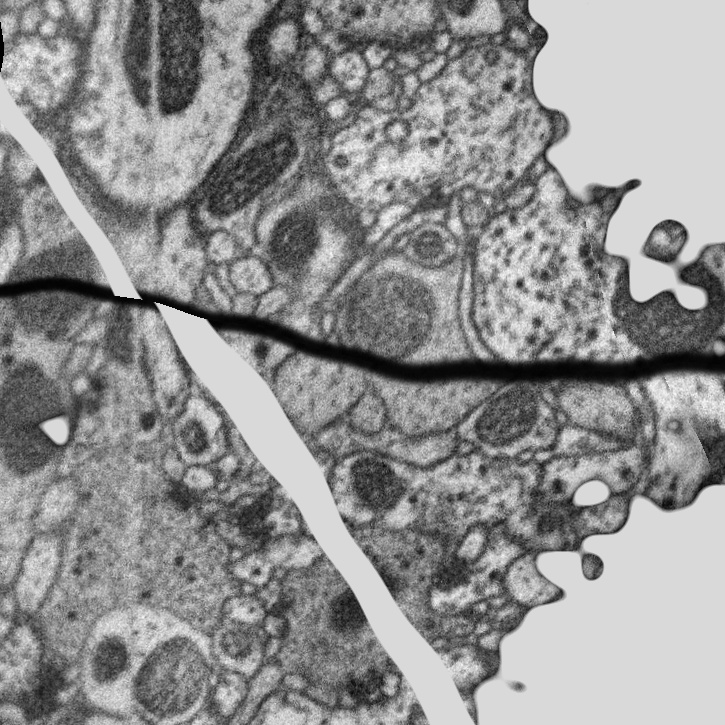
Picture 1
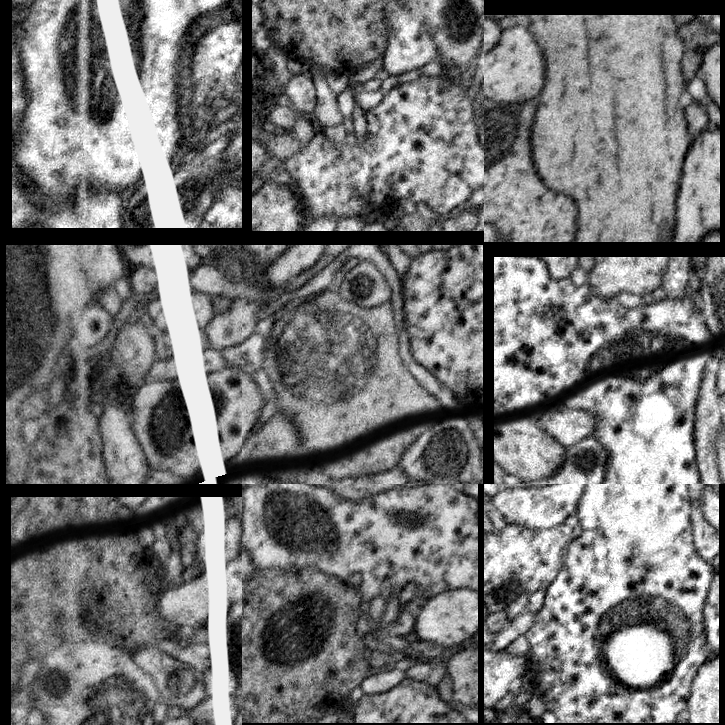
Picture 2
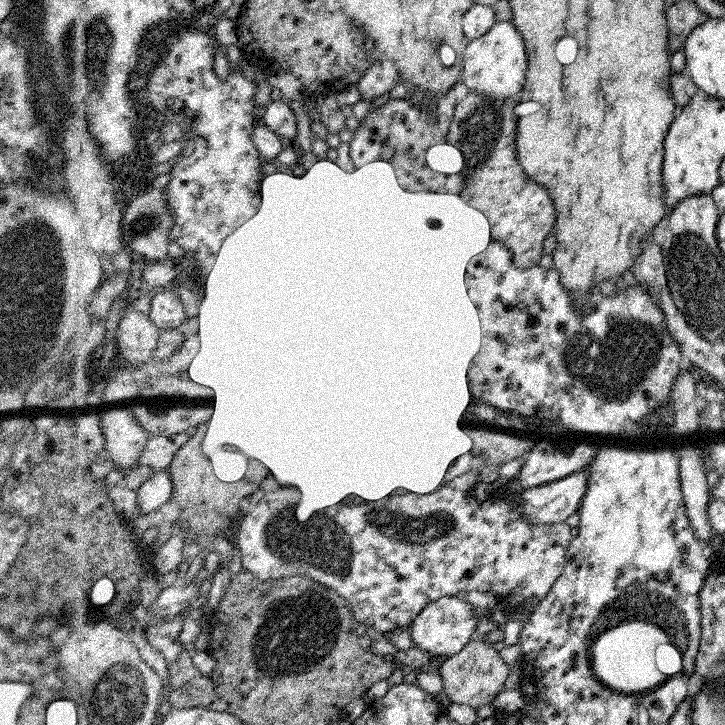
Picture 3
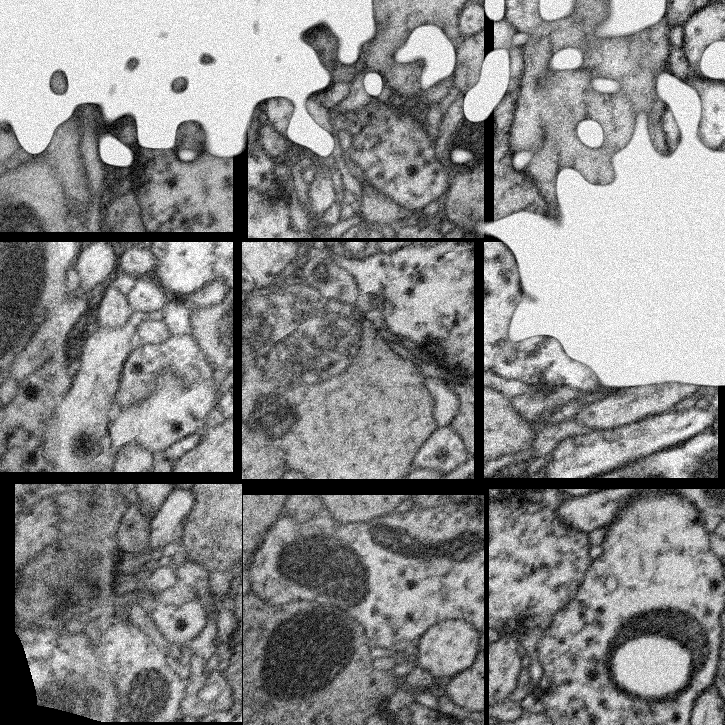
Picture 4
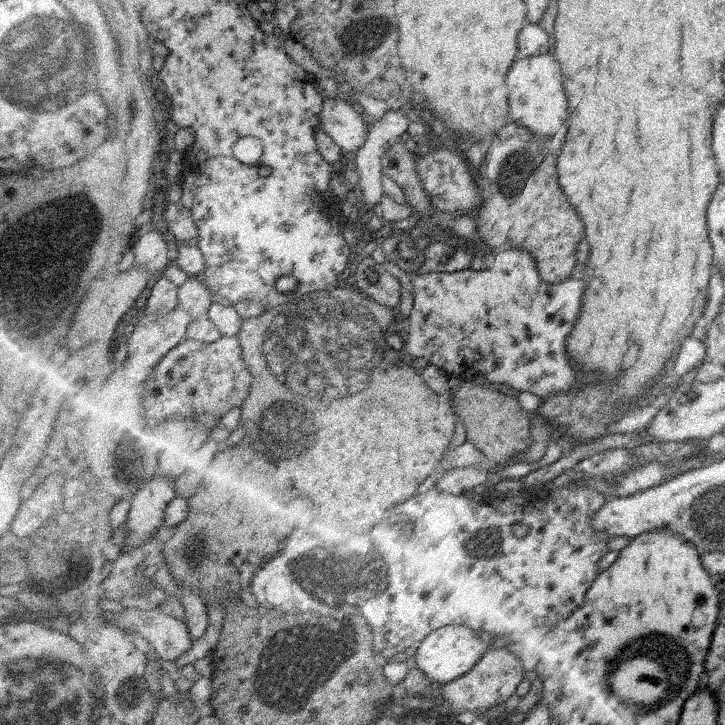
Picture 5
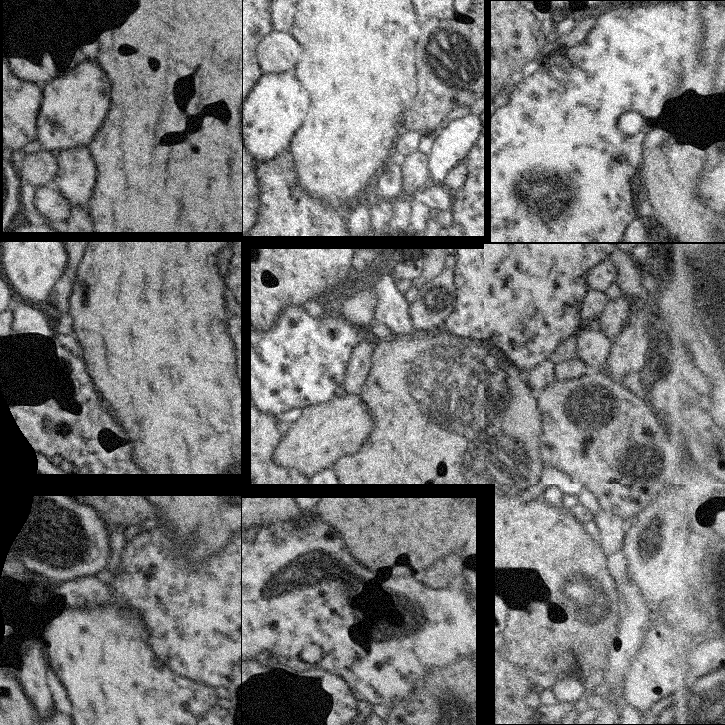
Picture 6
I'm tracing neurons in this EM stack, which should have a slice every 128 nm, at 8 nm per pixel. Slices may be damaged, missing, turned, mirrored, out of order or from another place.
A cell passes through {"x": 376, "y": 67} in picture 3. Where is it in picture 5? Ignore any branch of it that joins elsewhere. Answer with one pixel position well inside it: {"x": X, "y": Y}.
{"x": 368, "y": 161}

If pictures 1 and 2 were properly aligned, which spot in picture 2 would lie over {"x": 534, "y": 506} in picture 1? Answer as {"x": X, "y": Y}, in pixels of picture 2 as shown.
{"x": 463, "y": 539}

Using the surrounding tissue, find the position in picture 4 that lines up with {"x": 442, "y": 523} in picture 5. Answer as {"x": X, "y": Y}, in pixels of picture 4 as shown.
{"x": 438, "y": 531}

